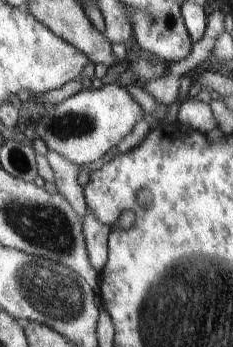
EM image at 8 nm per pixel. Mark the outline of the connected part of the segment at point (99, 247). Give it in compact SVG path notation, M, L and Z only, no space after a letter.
M92 213L84 215L82 221L82 235L90 266L97 273L104 267L108 255L108 228L103 223L96 221Z

